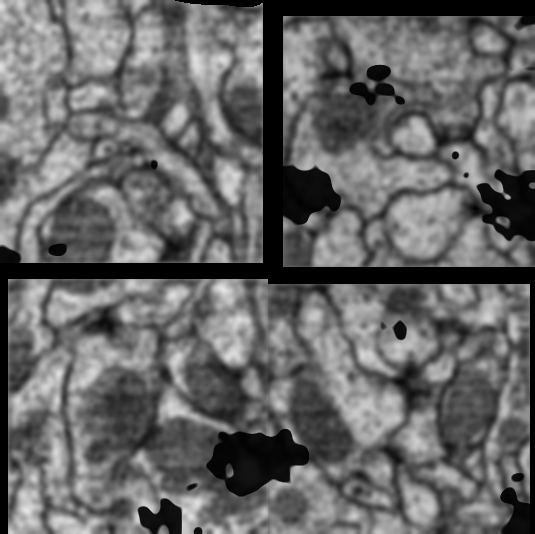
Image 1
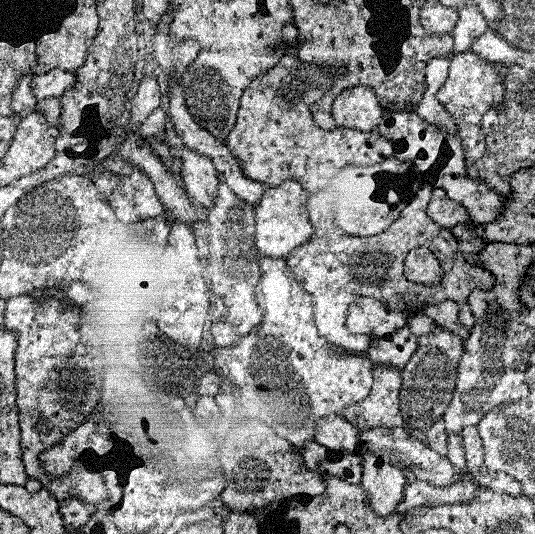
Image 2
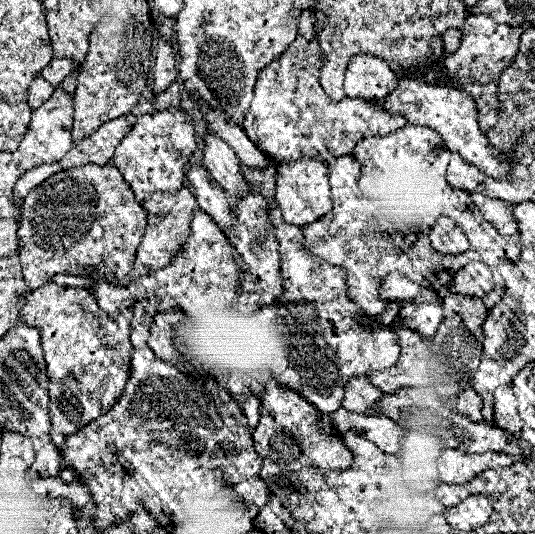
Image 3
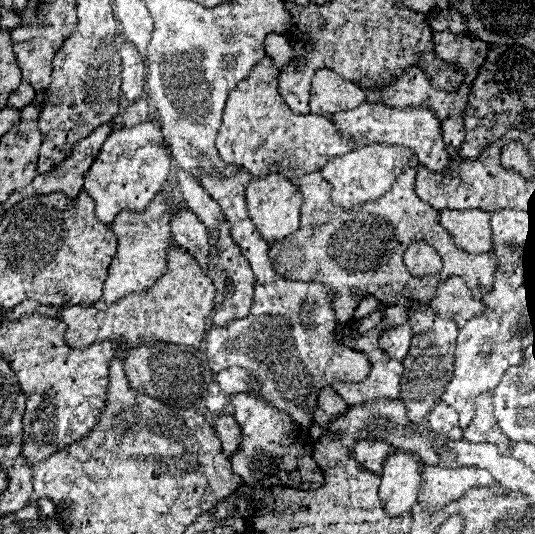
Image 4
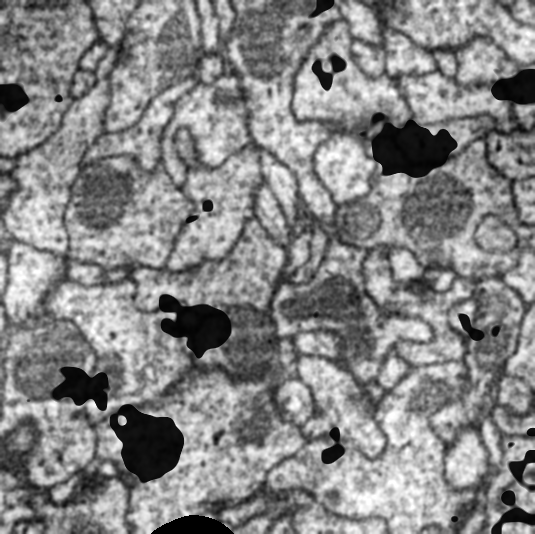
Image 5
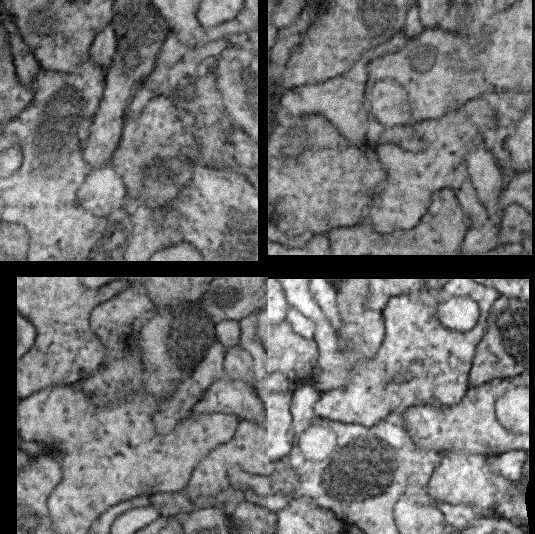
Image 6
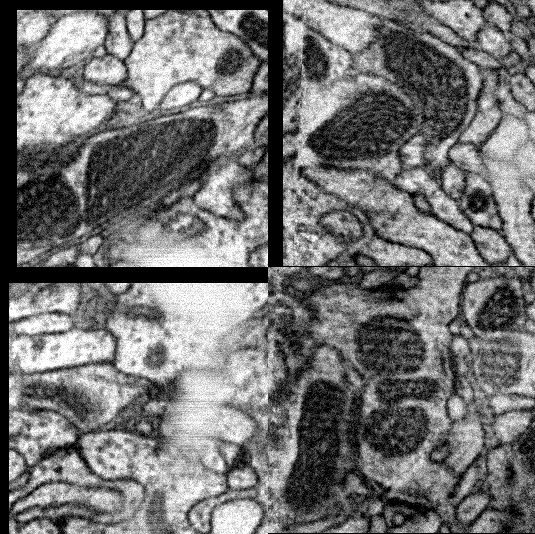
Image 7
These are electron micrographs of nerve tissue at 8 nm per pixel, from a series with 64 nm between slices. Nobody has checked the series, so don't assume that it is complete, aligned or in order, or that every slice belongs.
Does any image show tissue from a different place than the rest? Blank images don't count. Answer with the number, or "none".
7

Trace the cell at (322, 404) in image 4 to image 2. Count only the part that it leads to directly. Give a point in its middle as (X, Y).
(336, 434)

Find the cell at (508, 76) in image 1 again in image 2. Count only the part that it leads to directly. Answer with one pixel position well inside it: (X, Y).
(471, 26)

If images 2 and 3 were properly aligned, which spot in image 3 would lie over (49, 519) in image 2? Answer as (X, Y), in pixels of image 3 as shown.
(86, 503)

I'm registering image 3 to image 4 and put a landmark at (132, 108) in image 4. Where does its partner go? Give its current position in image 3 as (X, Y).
(165, 87)

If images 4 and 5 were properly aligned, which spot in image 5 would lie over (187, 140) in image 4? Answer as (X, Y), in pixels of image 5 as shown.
(261, 102)

